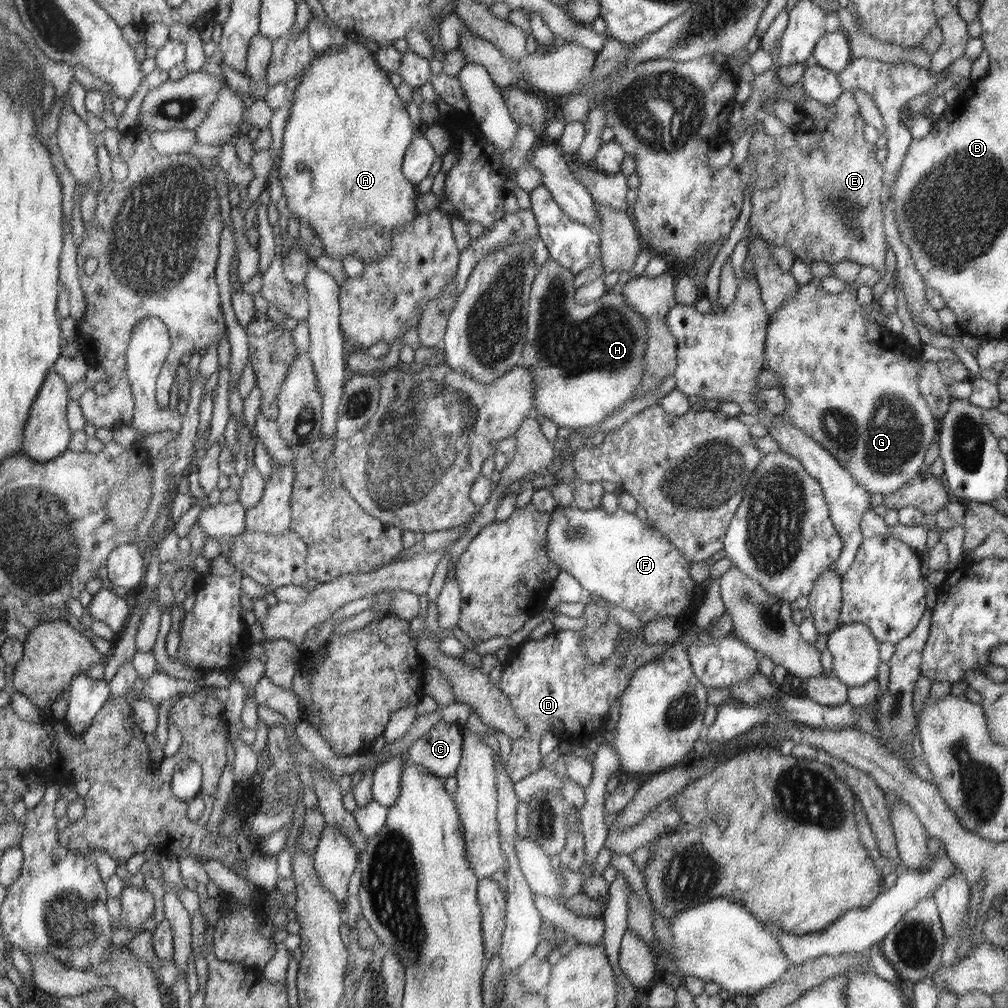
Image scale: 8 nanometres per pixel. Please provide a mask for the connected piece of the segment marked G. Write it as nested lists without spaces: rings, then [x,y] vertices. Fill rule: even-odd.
[[[855,281],[847,283],[850,283],[852,289],[846,289],[840,294],[828,294],[828,291],[824,290],[819,284],[807,283],[801,286],[796,298],[788,298],[788,301],[784,302],[780,309],[772,314],[772,324],[767,331],[764,366],[765,370],[772,370],[782,378],[780,389],[782,389],[789,406],[780,416],[789,417],[792,425],[803,430],[807,435],[811,435],[816,442],[831,451],[839,459],[842,466],[851,472],[856,482],[859,482],[860,485],[867,488],[868,491],[872,491],[872,493],[885,496],[895,493],[898,489],[903,489],[908,483],[914,481],[916,474],[920,472],[920,466],[924,464],[924,452],[934,442],[934,436],[936,436],[936,420],[934,420],[935,416],[932,416],[934,412],[930,412],[931,408],[928,408],[930,404],[926,404],[924,398],[918,392],[920,371],[922,371],[923,367],[923,362],[920,358],[922,357],[923,345],[918,348],[906,347],[903,341],[895,334],[888,336],[888,342],[876,342],[876,340],[882,338],[880,328],[878,328],[878,324],[867,322],[864,316],[864,302],[860,302],[860,298],[857,297],[856,293],[859,284]],[[914,359],[920,360],[920,363],[915,364]]]

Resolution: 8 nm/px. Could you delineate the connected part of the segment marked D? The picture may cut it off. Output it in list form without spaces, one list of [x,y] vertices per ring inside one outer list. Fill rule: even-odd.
[[[553,630],[544,638],[528,639],[520,646],[514,646],[498,681],[498,687],[514,704],[518,718],[526,726],[526,735],[511,743],[512,749],[506,760],[510,779],[522,780],[529,774],[538,774],[546,766],[539,744],[547,732],[557,734],[561,741],[586,745],[590,738],[594,738],[596,730],[605,726],[610,708],[626,692],[635,670],[655,661],[672,645],[669,642],[648,643],[642,631],[638,634],[623,631],[615,654],[600,663],[592,663],[588,659],[580,642],[580,633],[576,630]]]

